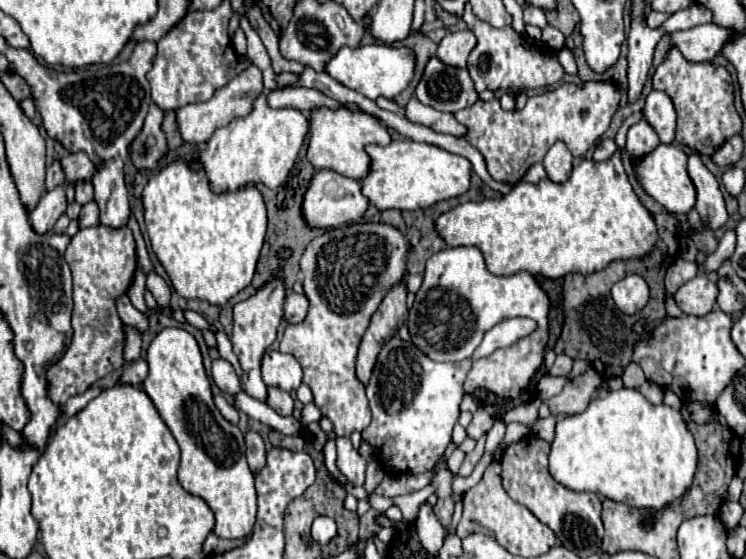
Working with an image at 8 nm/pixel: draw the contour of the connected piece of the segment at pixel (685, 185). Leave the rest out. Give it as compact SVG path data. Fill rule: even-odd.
M659 144L653 152L645 154L645 158L639 158L637 164L631 166L635 180L639 186L653 196L661 206L665 206L669 212L687 214L695 204L695 186L687 174L687 154L683 148L675 144Z

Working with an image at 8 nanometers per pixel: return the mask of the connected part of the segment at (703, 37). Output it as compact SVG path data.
M701 24L683 32L669 34L669 44L679 48L689 62L709 62L721 52L723 44L729 40L729 30L715 24Z

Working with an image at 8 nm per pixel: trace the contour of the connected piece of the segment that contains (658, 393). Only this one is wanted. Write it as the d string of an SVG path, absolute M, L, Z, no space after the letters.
M645 382L645 384L639 388L639 392L641 392L651 404L661 404L661 402L663 402L663 388L657 386L657 384L653 384L653 382Z

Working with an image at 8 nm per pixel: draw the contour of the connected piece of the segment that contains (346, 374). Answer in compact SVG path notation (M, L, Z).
M369 222L369 224L349 224L343 228L327 230L325 234L313 238L303 252L301 258L301 272L305 274L303 288L305 296L309 298L309 314L301 324L289 324L285 328L283 340L279 350L297 358L303 368L303 382L313 392L313 402L333 422L337 436L349 436L351 432L361 432L371 422L369 414L369 400L365 396L365 384L357 380L355 374L355 358L357 346L369 326L373 312L379 308L383 296L389 292L393 284L403 280L407 270L411 244L407 236L389 224Z

